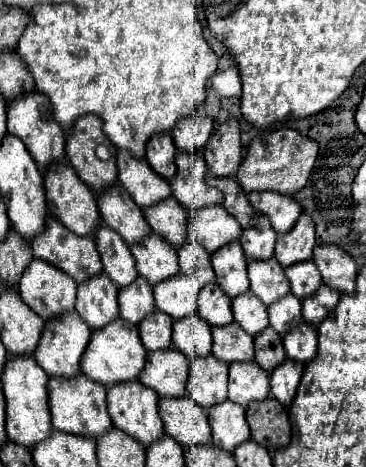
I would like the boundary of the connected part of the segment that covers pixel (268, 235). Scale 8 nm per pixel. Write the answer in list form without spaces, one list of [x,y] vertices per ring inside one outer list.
[[[258,215],[240,235],[242,249],[248,259],[270,259],[274,255],[276,231],[266,215]]]

